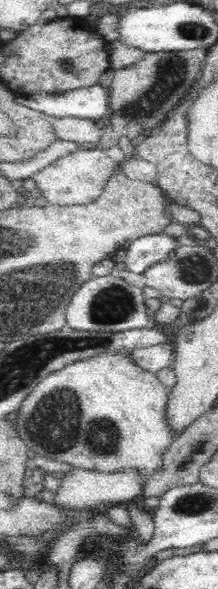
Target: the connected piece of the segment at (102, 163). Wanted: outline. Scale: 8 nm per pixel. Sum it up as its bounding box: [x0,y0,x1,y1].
[32,148,118,206]

